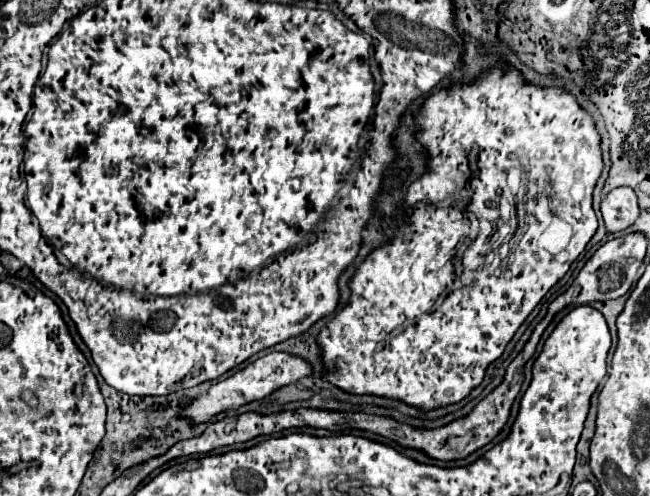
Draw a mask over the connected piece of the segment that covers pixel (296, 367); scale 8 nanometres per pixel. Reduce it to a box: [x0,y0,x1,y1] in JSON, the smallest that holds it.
[179,352,311,424]

